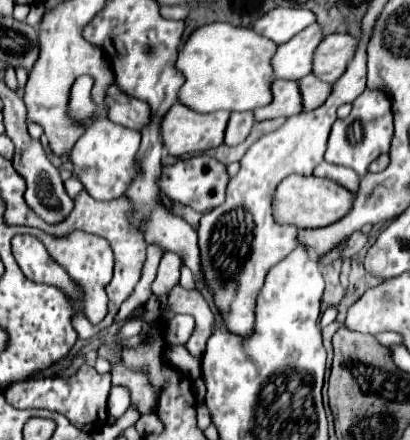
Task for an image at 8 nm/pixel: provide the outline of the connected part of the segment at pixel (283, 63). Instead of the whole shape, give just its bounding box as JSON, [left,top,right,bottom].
[273,23,323,79]

